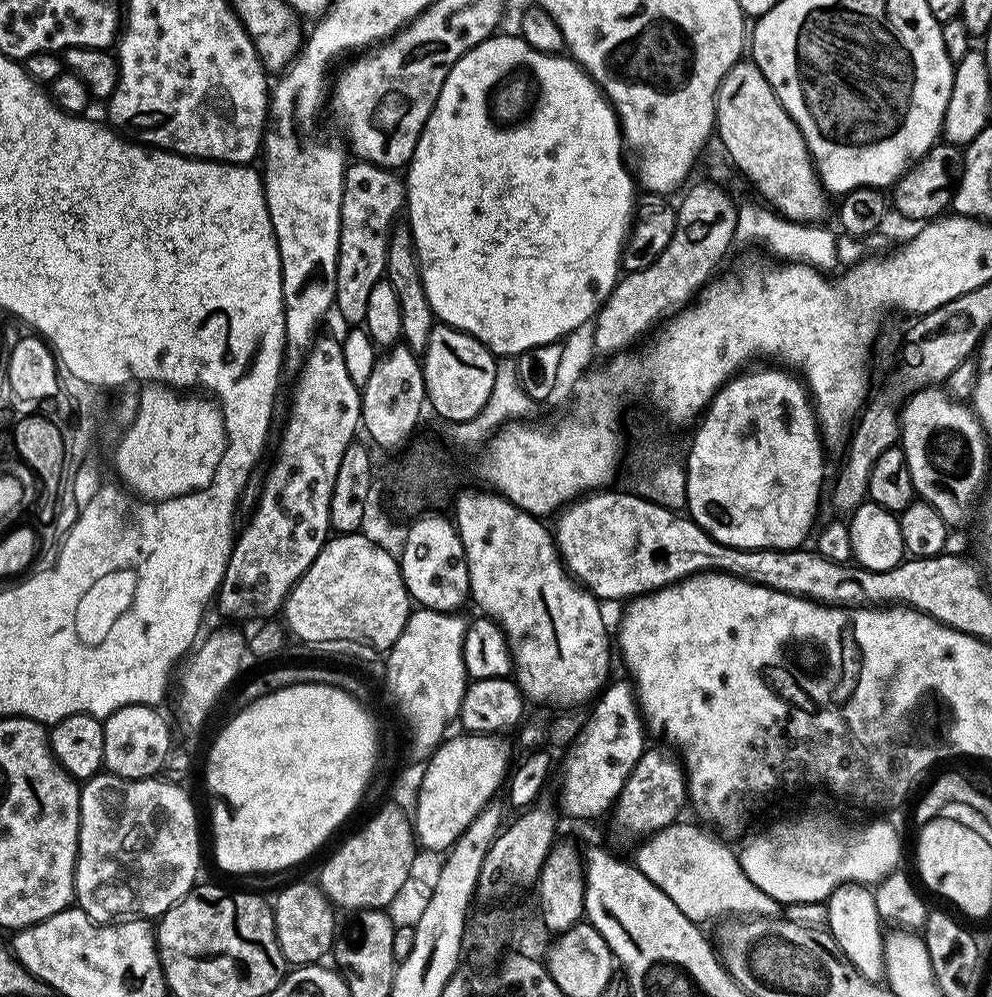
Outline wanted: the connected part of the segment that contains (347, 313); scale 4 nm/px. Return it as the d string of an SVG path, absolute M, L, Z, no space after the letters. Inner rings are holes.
M357 159L344 169L344 193L342 194L342 218L338 242L338 266L336 267L335 311L345 320L345 325L363 325L370 290L379 280L385 279L388 267L388 239L392 225L406 204L406 184L391 168Z

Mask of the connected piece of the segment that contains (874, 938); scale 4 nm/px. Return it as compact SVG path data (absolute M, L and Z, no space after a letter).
M843 884L828 895L827 931L844 951L844 956L868 980L884 980L884 938L882 921L878 914L876 898L871 887L863 884Z

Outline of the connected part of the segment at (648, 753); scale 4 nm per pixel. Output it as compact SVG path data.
M645 750L612 807L610 817L618 835L640 840L661 831L681 817L679 814L688 802L687 779L683 765L675 760L660 750Z

